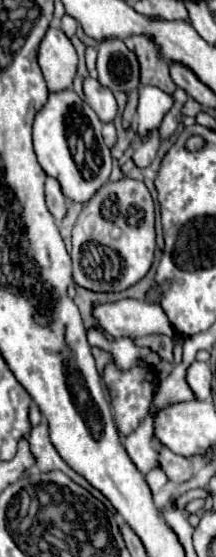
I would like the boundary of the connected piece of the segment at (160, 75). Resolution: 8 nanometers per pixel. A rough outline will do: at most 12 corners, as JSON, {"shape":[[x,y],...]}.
{"shape":[[147,35],[125,37],[137,53],[141,83],[175,91],[159,45]]}

